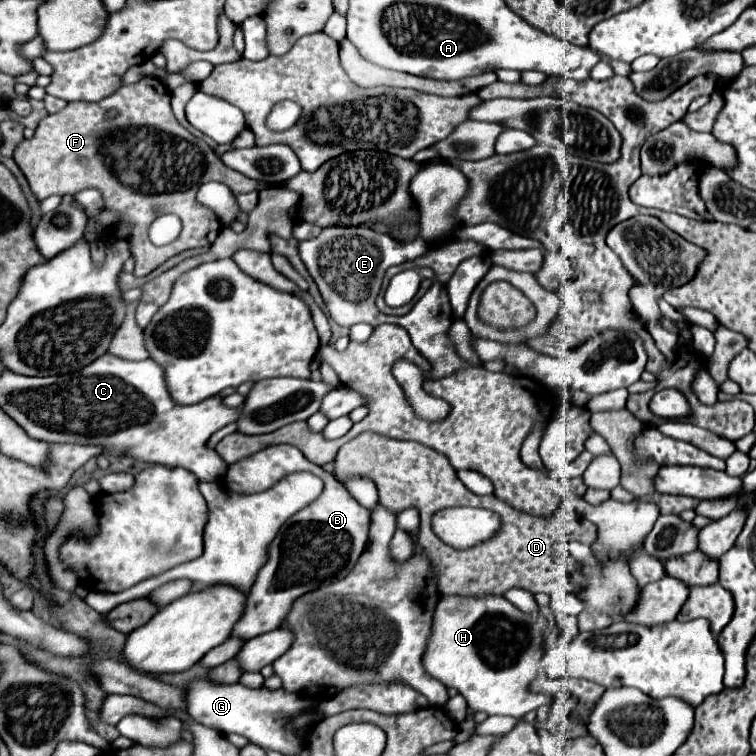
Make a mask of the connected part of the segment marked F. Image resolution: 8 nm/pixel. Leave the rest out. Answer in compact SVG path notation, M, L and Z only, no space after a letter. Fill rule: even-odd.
M143 78L135 84L121 86L115 94L99 100L99 102L69 102L61 112L47 114L39 126L35 128L33 138L23 140L15 152L13 160L25 174L31 192L35 194L37 200L43 200L47 196L59 194L71 194L75 196L77 192L85 188L95 188L103 194L105 210L113 210L119 214L119 220L115 224L129 224L129 236L125 238L129 244L129 252L135 260L135 276L147 276L151 270L155 270L159 264L169 260L171 256L189 250L189 248L201 248L201 246L211 246L215 238L219 236L219 220L213 214L213 210L197 204L195 192L201 184L215 180L223 182L225 186L231 188L233 194L245 194L251 190L259 190L257 180L251 180L243 176L237 170L227 168L221 158L199 138L195 138L189 130L185 130L173 116L171 104L169 104L169 88L161 84L159 78ZM109 110L117 110L115 118L109 118ZM159 214L177 214L183 222L183 230L179 238L167 246L155 246L147 230L151 222Z

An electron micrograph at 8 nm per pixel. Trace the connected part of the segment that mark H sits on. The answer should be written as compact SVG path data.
M443 596L433 612L433 630L423 654L423 668L445 688L459 690L473 712L523 718L527 712L551 702L549 696L527 690L537 674L545 642L545 624L517 610L503 596Z

